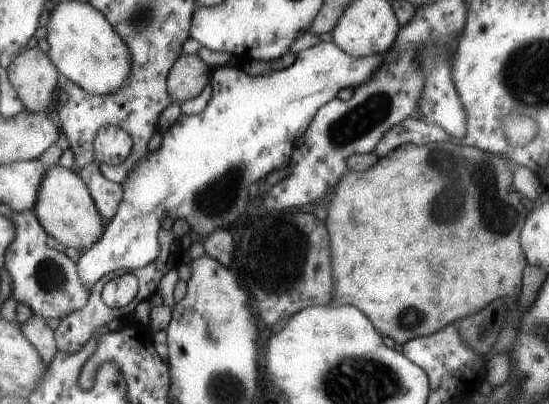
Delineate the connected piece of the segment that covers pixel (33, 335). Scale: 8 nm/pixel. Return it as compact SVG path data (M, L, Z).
M33 314L22 325L24 335L36 346L47 367L51 364L54 356L59 350L55 331L50 329L48 321L44 316Z

